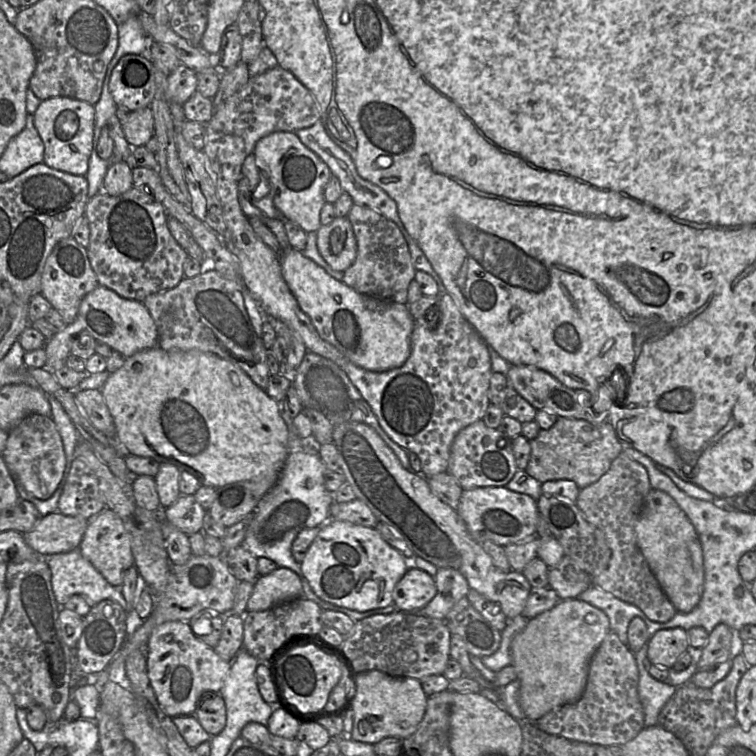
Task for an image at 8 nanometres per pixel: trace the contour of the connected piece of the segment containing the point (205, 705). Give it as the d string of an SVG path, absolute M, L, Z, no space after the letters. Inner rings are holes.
M207 693L199 700L195 717L210 735L219 734L226 725L226 706L219 693Z

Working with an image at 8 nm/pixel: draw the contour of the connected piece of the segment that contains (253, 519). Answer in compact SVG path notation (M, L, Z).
M298 433L294 439L289 435L289 455L285 461L278 482L258 502L248 518L248 528L242 546L256 558L265 557L274 561L279 567L295 572L303 587L303 597L317 603L323 610L341 612L348 615L354 622L364 618L391 614L400 611L395 604L366 612L358 612L340 607L319 598L312 590L308 580L301 571L301 564L292 556L292 543L297 535L306 528L321 527L330 519L330 507L334 502L333 494L325 488L327 468L321 460L318 446L311 435L302 439Z

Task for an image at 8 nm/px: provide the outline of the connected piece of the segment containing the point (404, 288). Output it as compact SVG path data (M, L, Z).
M354 204L349 219L357 242L357 255L354 263L343 272L343 283L356 292L383 300L409 304L408 287L415 277L407 242L399 227L372 209Z

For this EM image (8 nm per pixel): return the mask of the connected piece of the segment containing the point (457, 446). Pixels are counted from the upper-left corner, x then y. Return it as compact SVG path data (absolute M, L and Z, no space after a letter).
M478 420L460 430L455 436L447 472L455 477L463 490L506 486L518 470L511 440L499 428L490 428L483 420Z

